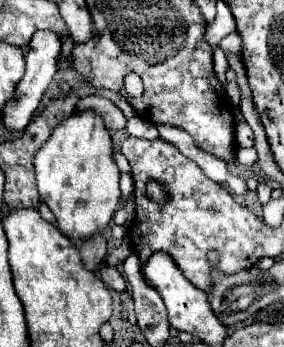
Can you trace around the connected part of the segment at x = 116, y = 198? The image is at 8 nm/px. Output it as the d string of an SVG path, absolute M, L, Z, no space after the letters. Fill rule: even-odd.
M78 113L56 127L52 137L34 157L40 199L56 217L58 229L76 243L102 233L120 203L120 169L112 159L112 139L100 115Z

